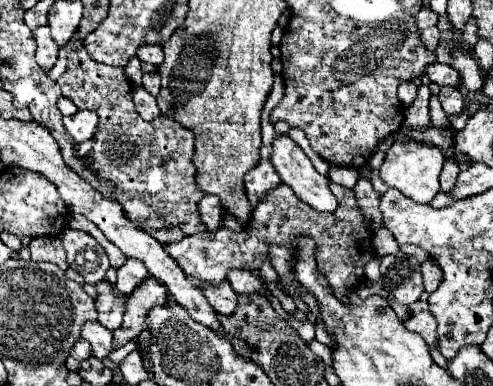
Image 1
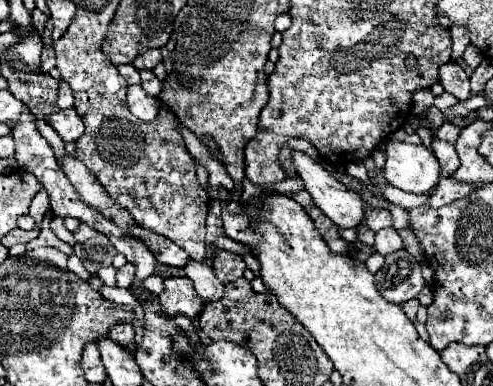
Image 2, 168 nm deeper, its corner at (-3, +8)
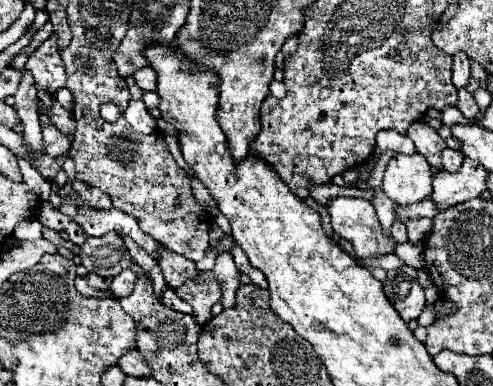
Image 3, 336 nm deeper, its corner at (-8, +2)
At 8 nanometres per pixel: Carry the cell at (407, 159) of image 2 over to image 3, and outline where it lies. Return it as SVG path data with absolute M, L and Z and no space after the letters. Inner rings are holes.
M396 154L388 164L382 190L396 204L414 204L430 198L432 170L422 154Z

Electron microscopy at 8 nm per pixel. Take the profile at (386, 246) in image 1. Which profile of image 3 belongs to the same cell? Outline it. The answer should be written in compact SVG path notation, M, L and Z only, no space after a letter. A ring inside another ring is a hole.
M396 244L394 248L394 254L406 262L408 266L414 266L414 268L424 268L424 254L422 254L422 246L416 246L416 244Z

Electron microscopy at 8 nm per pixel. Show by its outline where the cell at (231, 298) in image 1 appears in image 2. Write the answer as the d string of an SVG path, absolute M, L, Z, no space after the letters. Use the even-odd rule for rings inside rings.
M191 260L191 264L185 264L183 270L185 270L185 276L187 276L189 280L193 280L195 292L197 292L205 302L221 300L221 296L223 296L223 284L219 284L219 280L217 280L215 274L211 272L211 266L209 266L209 264Z

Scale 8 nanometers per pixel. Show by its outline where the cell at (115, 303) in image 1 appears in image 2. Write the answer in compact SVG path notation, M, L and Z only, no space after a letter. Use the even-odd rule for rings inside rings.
M129 324L125 326L113 326L109 332L109 338L115 340L115 344L121 344L121 348L125 348L127 352L135 352L137 350L137 340L135 340L135 332Z

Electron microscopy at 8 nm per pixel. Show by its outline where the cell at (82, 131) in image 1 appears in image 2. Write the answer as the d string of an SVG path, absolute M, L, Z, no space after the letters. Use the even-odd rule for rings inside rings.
M75 108L59 110L51 116L47 116L47 124L61 136L63 142L75 142L85 130L83 120L81 120L81 116L77 116Z

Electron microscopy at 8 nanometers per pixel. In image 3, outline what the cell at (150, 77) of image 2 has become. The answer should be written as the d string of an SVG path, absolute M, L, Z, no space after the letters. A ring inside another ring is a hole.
M144 92L144 104L146 104L146 108L148 108L148 112L154 116L154 118L158 118L160 116L160 102L158 102L158 94L156 92Z

